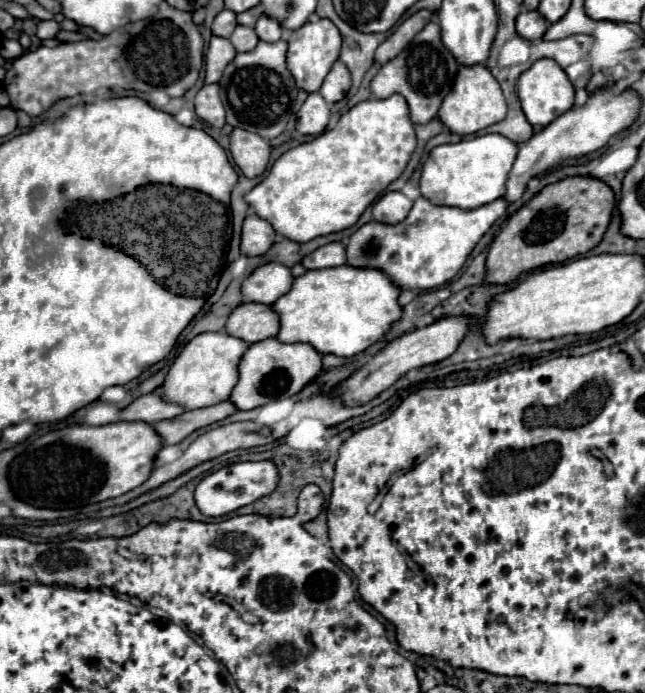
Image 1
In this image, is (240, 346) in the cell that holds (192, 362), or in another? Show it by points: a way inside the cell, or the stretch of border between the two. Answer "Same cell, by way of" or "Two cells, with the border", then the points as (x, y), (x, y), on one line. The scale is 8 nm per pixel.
Same cell, by way of (200, 360), (208, 348)

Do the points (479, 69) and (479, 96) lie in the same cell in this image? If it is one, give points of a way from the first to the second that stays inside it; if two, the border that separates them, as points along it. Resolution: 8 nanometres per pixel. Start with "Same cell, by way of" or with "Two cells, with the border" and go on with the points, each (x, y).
Same cell, by way of (471, 81)

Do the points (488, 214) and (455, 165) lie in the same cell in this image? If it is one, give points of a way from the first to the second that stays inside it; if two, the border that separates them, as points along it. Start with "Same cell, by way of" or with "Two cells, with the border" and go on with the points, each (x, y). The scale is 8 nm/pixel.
Two cells, with the border (422, 196), (430, 200), (432, 204), (453, 206), (463, 208), (464, 210), (479, 208), (498, 198), (503, 198)

